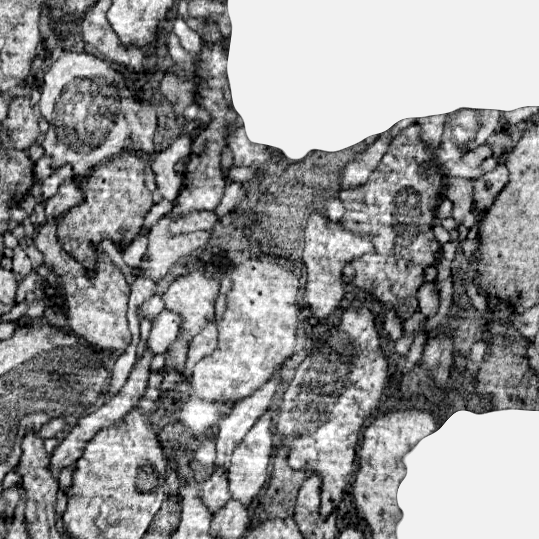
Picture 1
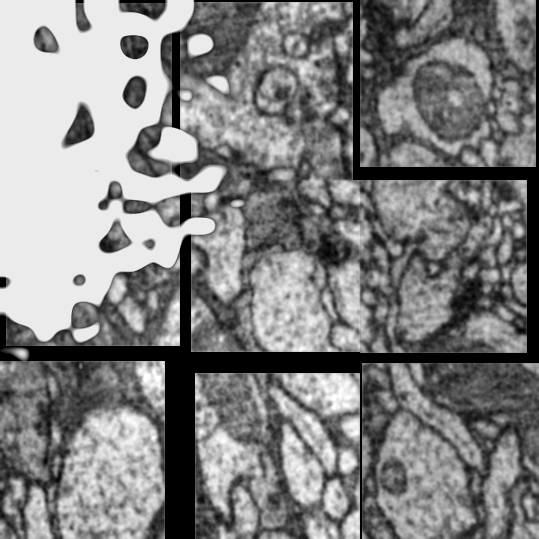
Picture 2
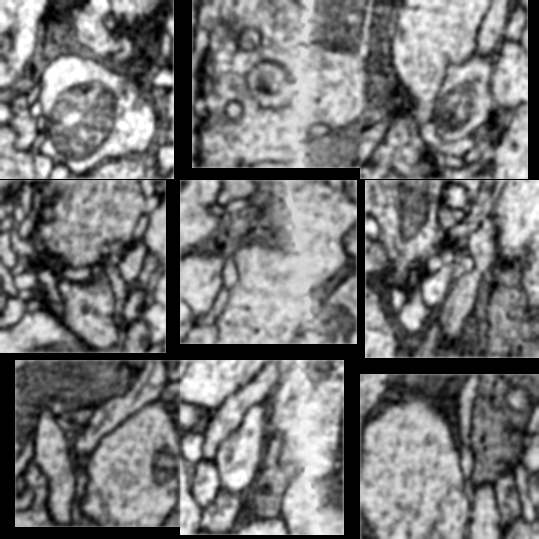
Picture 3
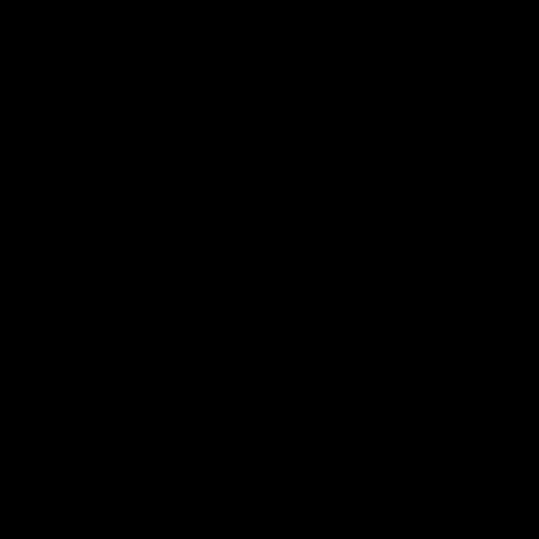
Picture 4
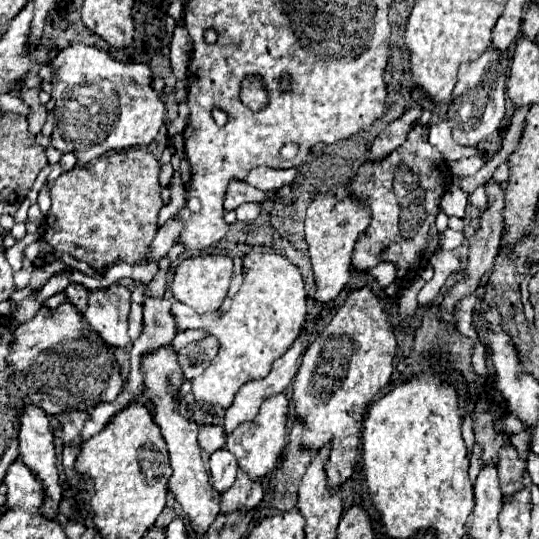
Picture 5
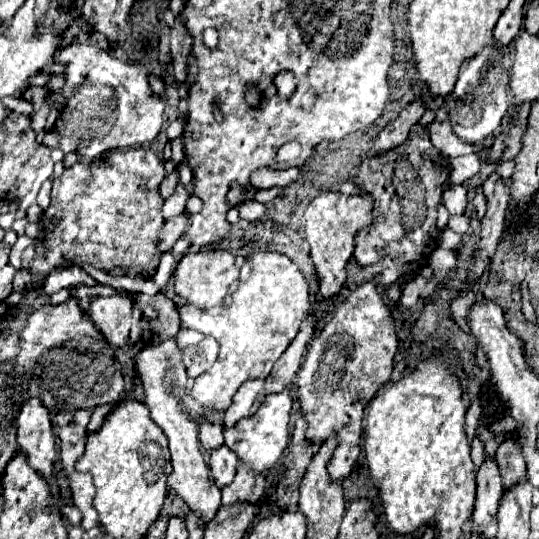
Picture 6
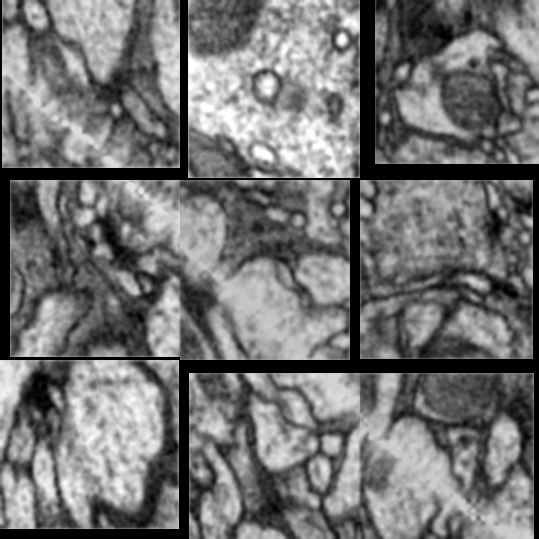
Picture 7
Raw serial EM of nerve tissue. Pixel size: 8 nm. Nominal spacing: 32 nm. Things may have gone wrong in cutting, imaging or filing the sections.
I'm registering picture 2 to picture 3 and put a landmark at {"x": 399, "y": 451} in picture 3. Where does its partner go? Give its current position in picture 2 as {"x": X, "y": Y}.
{"x": 123, "y": 445}

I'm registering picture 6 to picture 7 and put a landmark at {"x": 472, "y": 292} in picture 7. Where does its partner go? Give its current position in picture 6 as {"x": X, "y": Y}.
{"x": 64, "y": 289}

